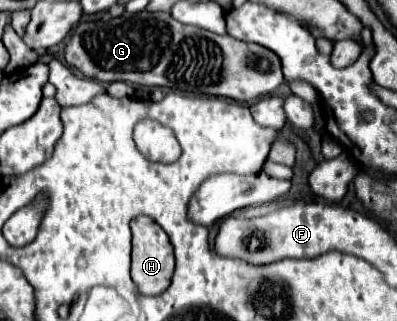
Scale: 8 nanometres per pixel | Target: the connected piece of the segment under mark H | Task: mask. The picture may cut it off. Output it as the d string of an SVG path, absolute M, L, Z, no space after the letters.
M138 216L130 222L132 228L132 253L130 274L142 294L160 294L170 286L170 278L174 272L174 250L166 232L146 216Z

